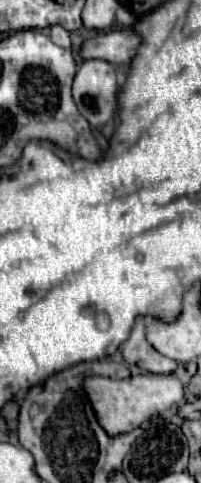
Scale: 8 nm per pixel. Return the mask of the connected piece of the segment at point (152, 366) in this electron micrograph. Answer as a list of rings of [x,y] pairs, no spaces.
[[[137,316],[129,338],[123,344],[123,358],[127,364],[137,364],[153,374],[171,374],[179,366],[175,360],[159,354],[145,338],[145,318]]]

